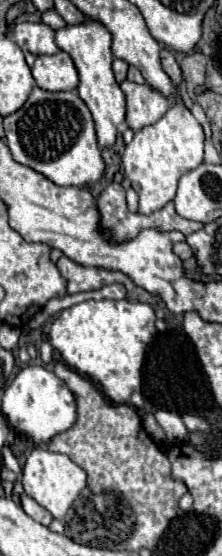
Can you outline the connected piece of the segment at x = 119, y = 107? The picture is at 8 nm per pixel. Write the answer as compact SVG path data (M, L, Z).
M88 20L86 24L78 24L78 26L64 26L56 32L56 44L60 50L68 52L80 82L78 82L78 94L80 98L86 102L86 106L92 112L94 124L96 124L96 136L98 136L98 144L102 148L110 148L116 144L118 138L118 126L126 120L126 96L122 92L122 88L118 86L118 82L114 80L114 72L112 72L112 36L110 32L100 26L94 20Z

